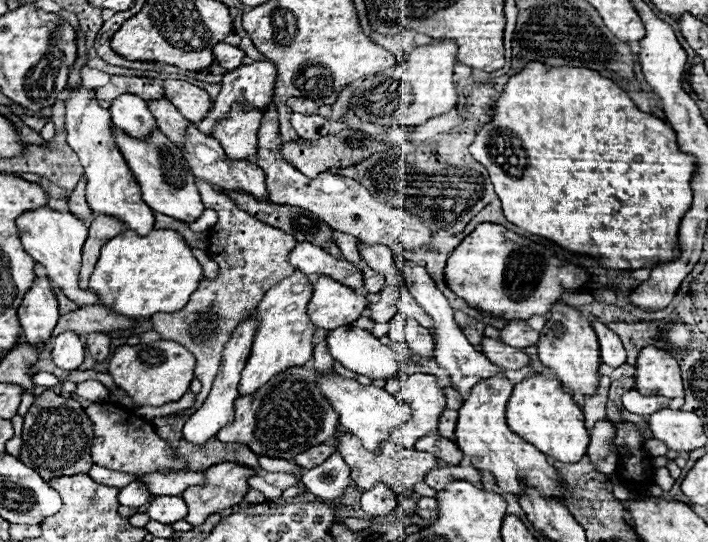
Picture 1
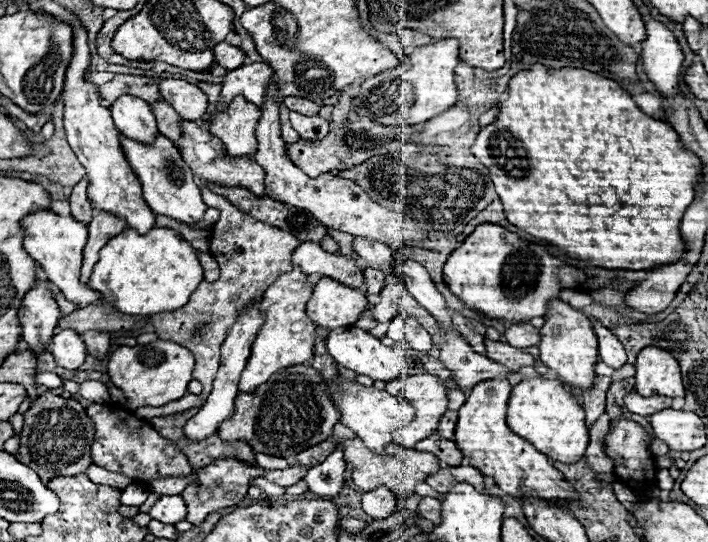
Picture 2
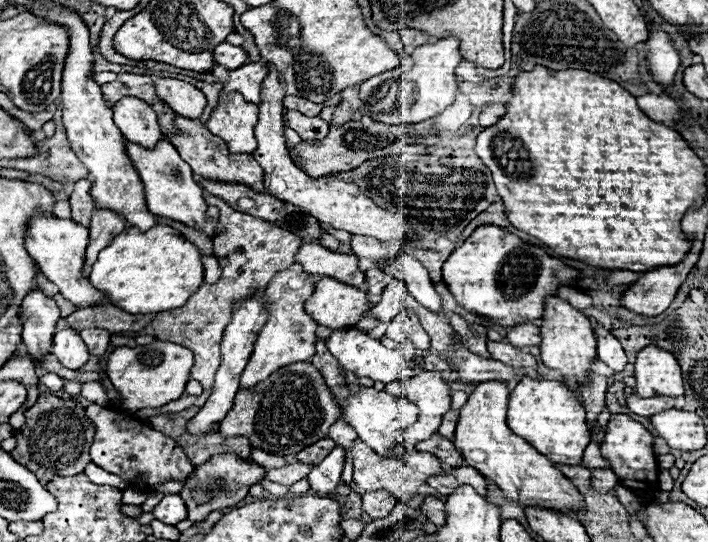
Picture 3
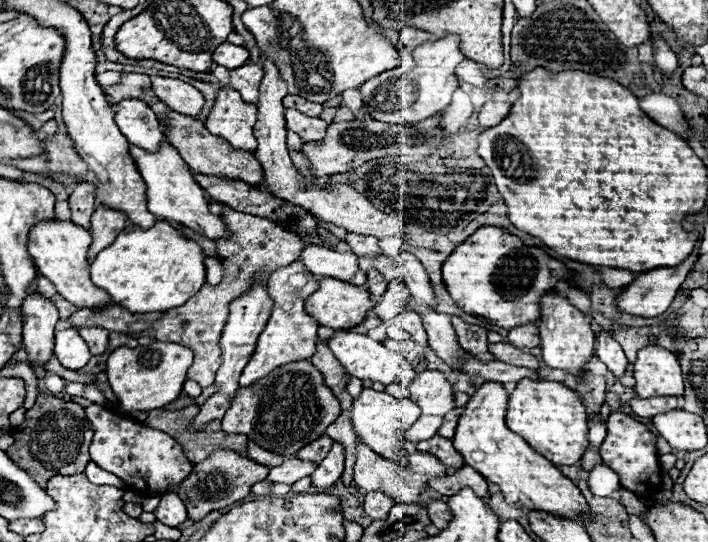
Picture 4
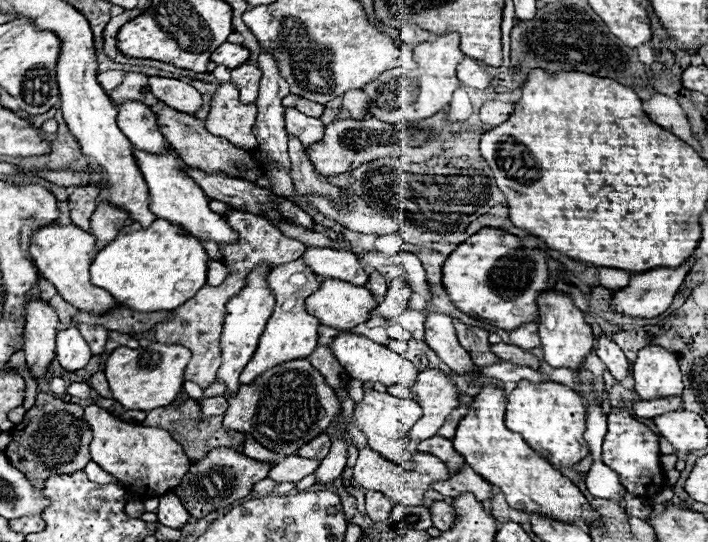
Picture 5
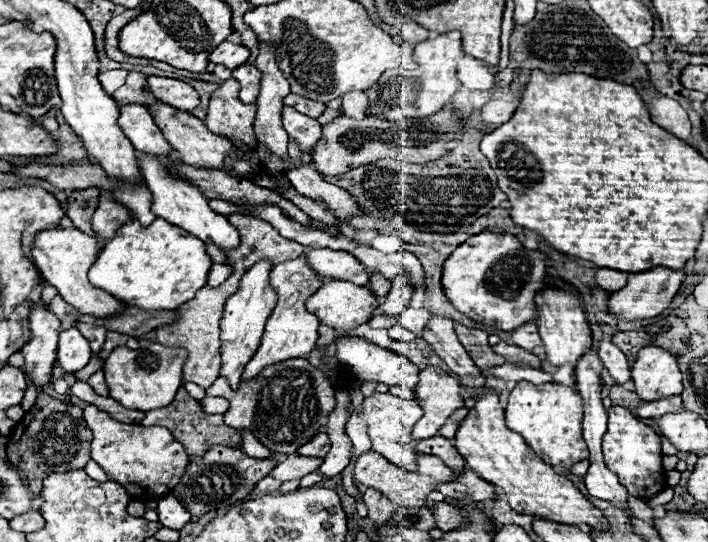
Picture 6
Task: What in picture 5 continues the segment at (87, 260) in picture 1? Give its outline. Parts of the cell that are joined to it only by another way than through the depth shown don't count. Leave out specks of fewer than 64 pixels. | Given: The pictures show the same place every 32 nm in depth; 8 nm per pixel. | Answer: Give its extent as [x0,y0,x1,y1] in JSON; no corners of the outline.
[90,202,128,254]

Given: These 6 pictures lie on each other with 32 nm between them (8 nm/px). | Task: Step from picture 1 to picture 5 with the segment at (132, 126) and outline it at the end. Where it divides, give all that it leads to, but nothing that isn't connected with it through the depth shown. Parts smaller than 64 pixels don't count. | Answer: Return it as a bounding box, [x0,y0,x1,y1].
[116,102,168,154]

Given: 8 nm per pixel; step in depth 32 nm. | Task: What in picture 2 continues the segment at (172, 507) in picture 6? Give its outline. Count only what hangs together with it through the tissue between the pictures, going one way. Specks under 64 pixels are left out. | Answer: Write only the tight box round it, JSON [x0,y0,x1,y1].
[148,496,186,524]

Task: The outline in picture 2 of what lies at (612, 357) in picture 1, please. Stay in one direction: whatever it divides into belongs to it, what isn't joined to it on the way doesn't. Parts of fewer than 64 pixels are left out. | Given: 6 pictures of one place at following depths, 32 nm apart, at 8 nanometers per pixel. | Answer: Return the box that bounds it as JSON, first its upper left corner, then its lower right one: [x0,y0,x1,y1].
[594,322,626,368]

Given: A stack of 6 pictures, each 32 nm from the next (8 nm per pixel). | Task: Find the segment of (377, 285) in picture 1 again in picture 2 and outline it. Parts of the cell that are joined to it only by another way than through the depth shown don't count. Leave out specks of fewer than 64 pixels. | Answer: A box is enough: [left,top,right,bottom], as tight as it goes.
[364,268,384,294]

